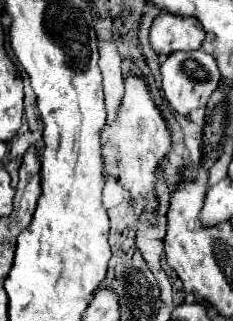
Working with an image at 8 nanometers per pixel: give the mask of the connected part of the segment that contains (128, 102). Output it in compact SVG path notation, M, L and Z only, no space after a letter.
M127 77L125 79L125 97L119 115L113 123L105 125L101 131L103 141L103 159L105 159L105 175L113 175L121 181L123 187L129 189L133 205L137 205L139 195L145 195L145 215L151 221L151 211L157 207L155 201L155 169L159 163L165 161L169 147L171 147L171 135L165 125L165 119L161 117L159 109L155 107L147 85L139 77Z

